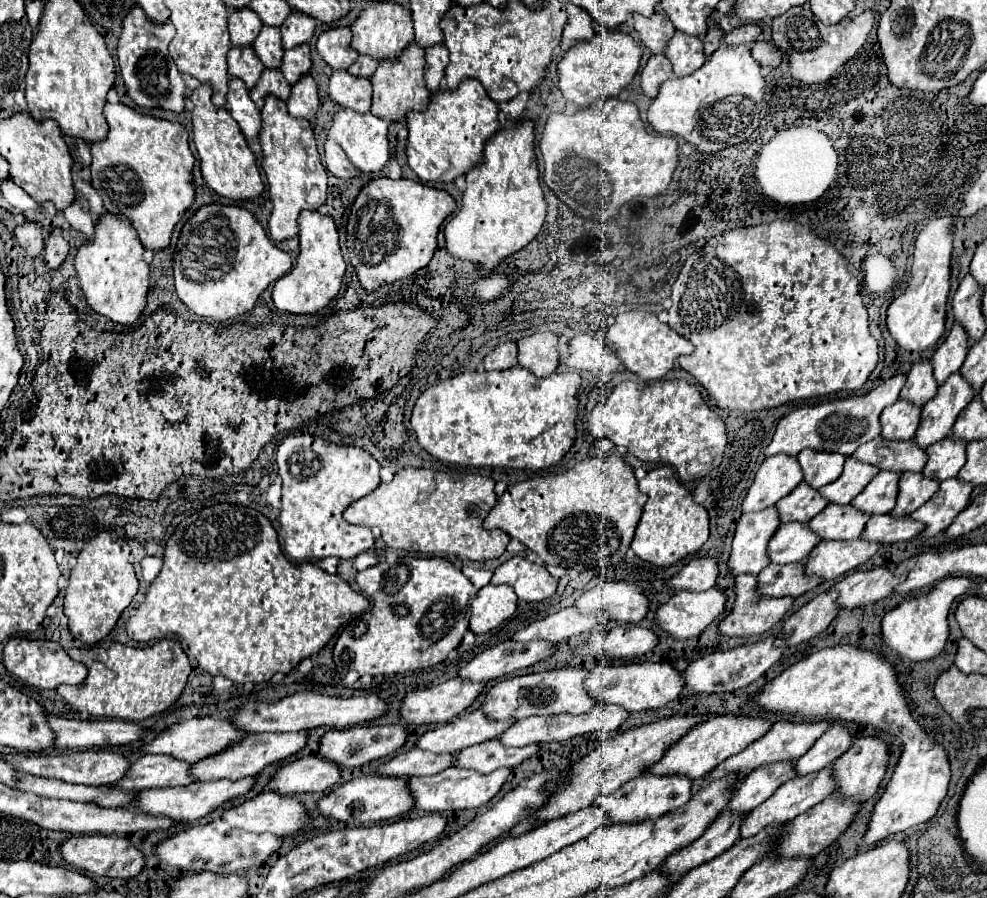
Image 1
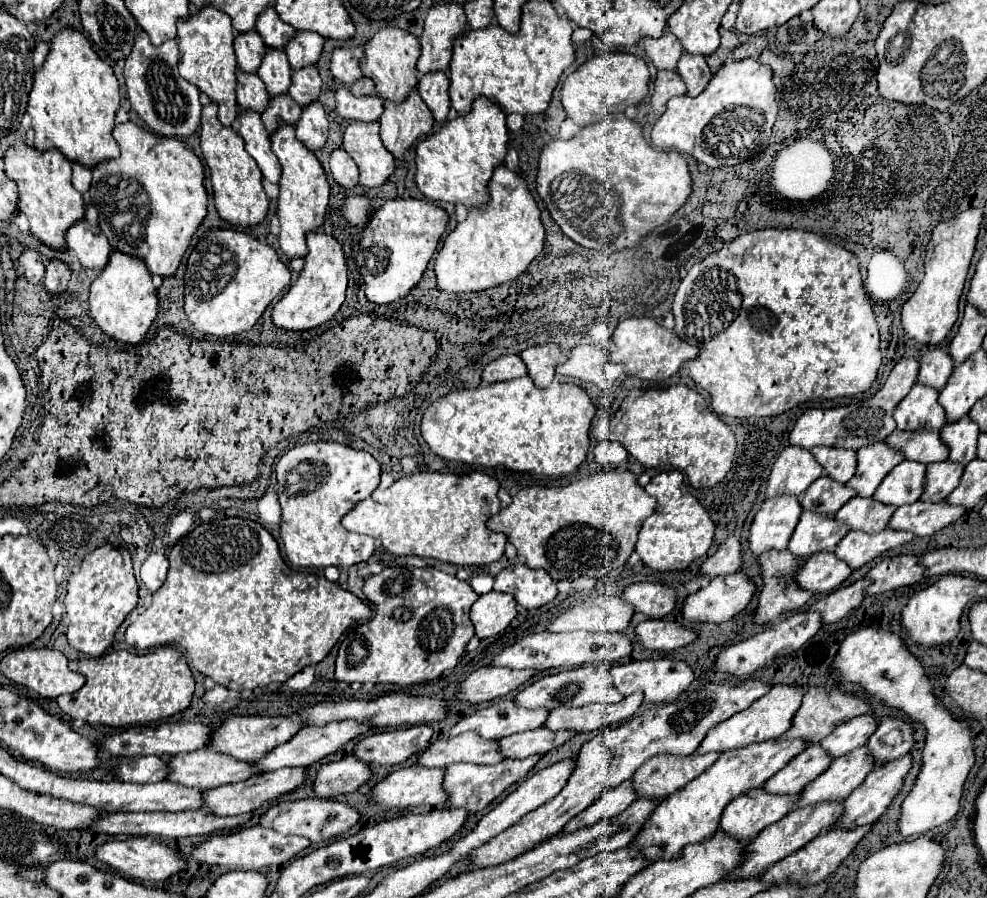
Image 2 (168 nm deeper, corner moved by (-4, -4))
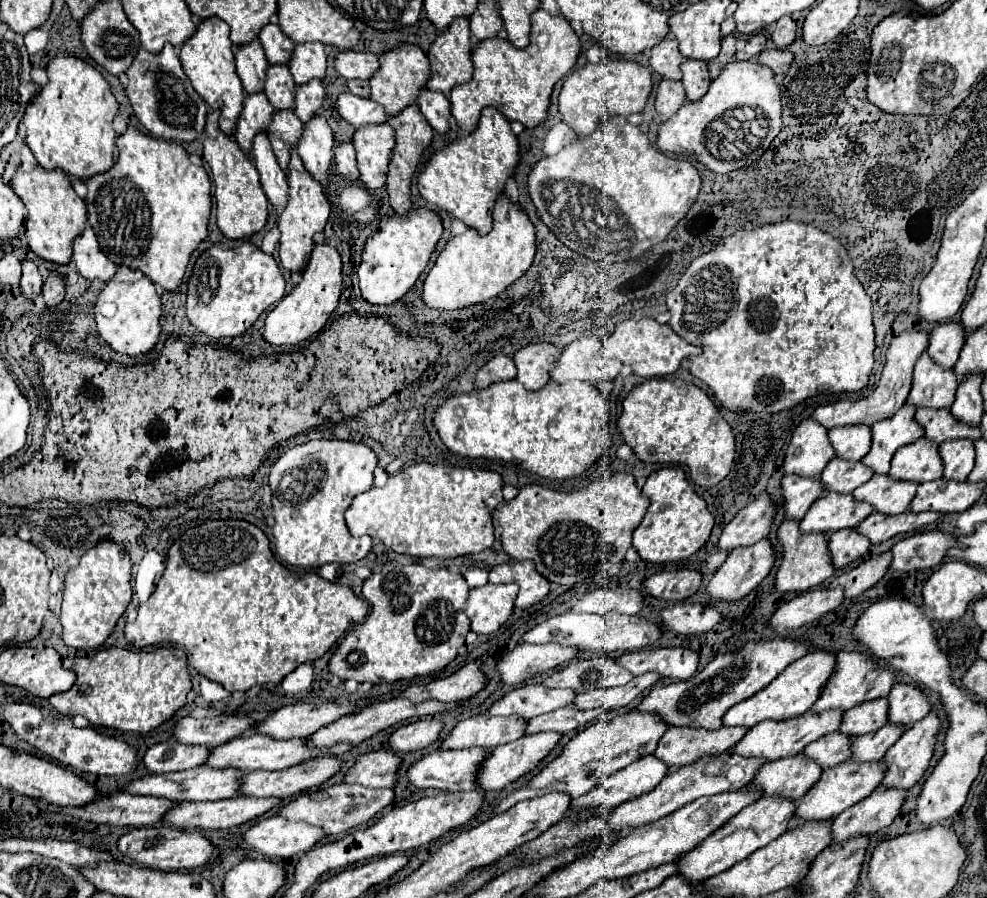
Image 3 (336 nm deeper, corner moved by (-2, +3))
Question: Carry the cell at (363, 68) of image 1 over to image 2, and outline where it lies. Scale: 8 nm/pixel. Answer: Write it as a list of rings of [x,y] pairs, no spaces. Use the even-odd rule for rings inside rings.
[[[364,77],[364,79],[356,81],[356,83],[350,87],[350,91],[352,91],[352,95],[356,95],[356,97],[362,97],[362,95],[374,95],[374,85],[372,85],[372,81],[368,81],[368,79]]]

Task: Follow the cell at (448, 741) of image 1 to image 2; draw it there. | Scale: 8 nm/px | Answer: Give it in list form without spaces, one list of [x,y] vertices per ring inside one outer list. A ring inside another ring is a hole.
[[[500,699],[490,707],[484,707],[464,719],[460,719],[448,733],[448,737],[460,735],[464,731],[476,731],[486,739],[500,739],[528,729],[538,729],[546,723],[548,709],[524,709],[514,703],[514,699]]]

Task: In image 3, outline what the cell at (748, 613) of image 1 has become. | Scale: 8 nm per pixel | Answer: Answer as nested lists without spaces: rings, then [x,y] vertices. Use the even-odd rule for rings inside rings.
[[[784,520],[778,528],[778,542],[782,548],[782,562],[780,562],[780,566],[776,570],[776,578],[774,578],[776,592],[802,594],[802,592],[808,592],[808,590],[820,586],[826,578],[830,578],[834,574],[834,566],[832,566],[832,560],[826,550],[826,534],[802,534],[798,530],[798,522]]]

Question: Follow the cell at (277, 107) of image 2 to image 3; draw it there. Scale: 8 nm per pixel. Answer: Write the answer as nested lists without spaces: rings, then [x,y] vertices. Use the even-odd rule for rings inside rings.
[[[276,110],[272,122],[268,124],[268,140],[278,158],[278,164],[286,170],[290,160],[290,148],[302,134],[302,122],[296,118],[292,110]]]

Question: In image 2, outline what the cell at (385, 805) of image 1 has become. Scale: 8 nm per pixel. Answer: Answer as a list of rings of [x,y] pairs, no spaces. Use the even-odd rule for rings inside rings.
[[[422,765],[402,767],[372,789],[372,799],[384,807],[442,807],[446,803],[446,791],[442,787],[444,773],[446,769],[428,769]]]

